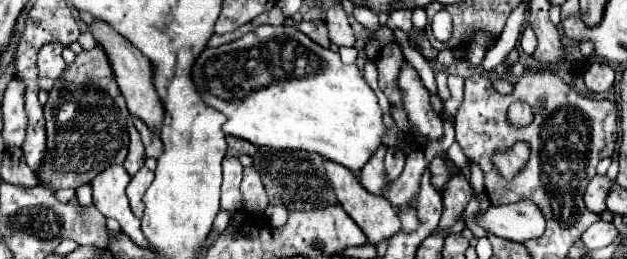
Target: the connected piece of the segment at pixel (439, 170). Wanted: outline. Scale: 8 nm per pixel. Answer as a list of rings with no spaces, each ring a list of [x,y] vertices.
[[[437,156],[437,158],[431,162],[429,172],[433,174],[433,184],[435,184],[439,190],[443,190],[445,182],[447,182],[457,170],[449,170],[449,166],[447,166],[447,158],[445,158],[445,156]]]

